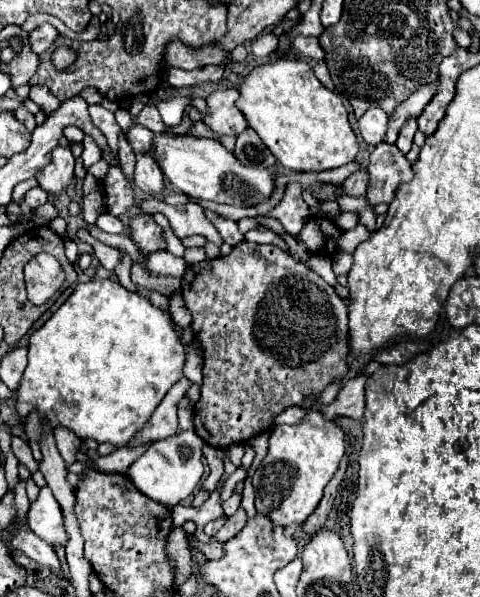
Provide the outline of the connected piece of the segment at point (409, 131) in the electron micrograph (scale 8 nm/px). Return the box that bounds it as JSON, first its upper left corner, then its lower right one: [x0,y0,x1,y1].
[395,118,417,154]

